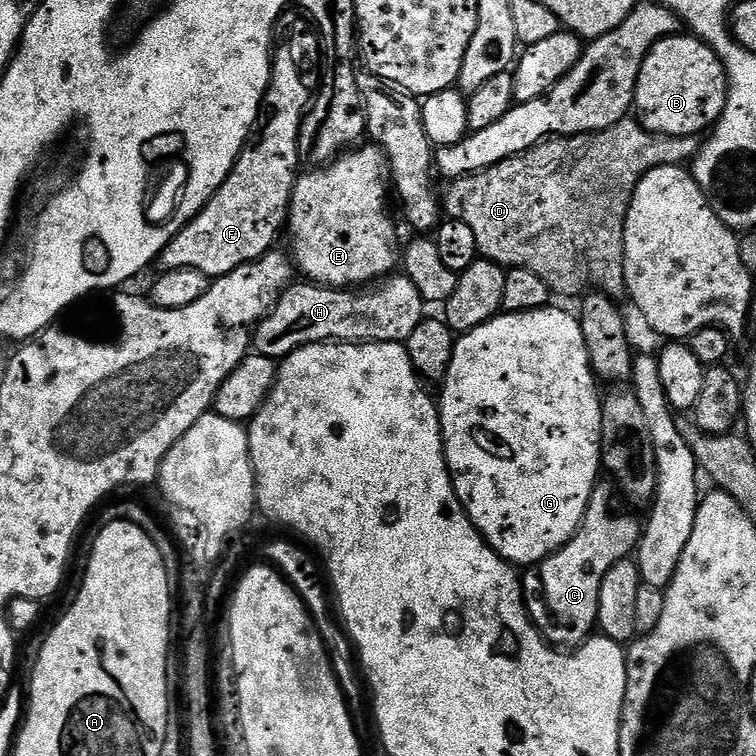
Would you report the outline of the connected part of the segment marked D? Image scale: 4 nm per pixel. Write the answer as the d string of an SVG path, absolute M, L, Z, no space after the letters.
M625 118L619 120L614 126L610 126L601 132L585 132L579 136L562 136L559 138L549 138L543 144L524 152L521 156L511 156L508 160L498 162L489 168L483 168L481 172L473 172L471 176L462 176L458 180L453 180L447 186L448 197L443 197L442 208L451 219L464 220L470 230L474 230L474 242L478 242L478 253L485 260L493 260L495 264L500 264L506 270L509 268L521 268L530 270L546 282L546 286L557 297L576 296L587 293L589 290L599 290L609 298L616 298L616 295L625 291L624 287L624 227L626 218L630 210L630 201L638 182L652 168L662 166L687 165L696 159L696 153L700 151L702 140L700 136L663 136L646 131L640 125L640 121L635 118Z

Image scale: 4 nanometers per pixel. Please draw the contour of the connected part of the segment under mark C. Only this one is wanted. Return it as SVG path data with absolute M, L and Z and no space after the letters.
M603 490L593 492L580 529L534 570L523 573L524 609L541 636L553 646L579 646L593 635L602 578L618 561L629 559L640 543L641 521L636 521L620 505L621 497L616 496L607 496Z

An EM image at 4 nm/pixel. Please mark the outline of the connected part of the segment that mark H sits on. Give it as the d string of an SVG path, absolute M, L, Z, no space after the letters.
M389 274L382 282L373 283L363 290L347 288L326 288L311 282L293 283L280 293L275 304L268 309L263 320L256 325L254 348L261 356L268 356L277 362L307 344L326 344L329 342L355 342L357 344L381 344L406 342L414 330L426 319L426 305L418 294L418 288L410 278L403 274Z

